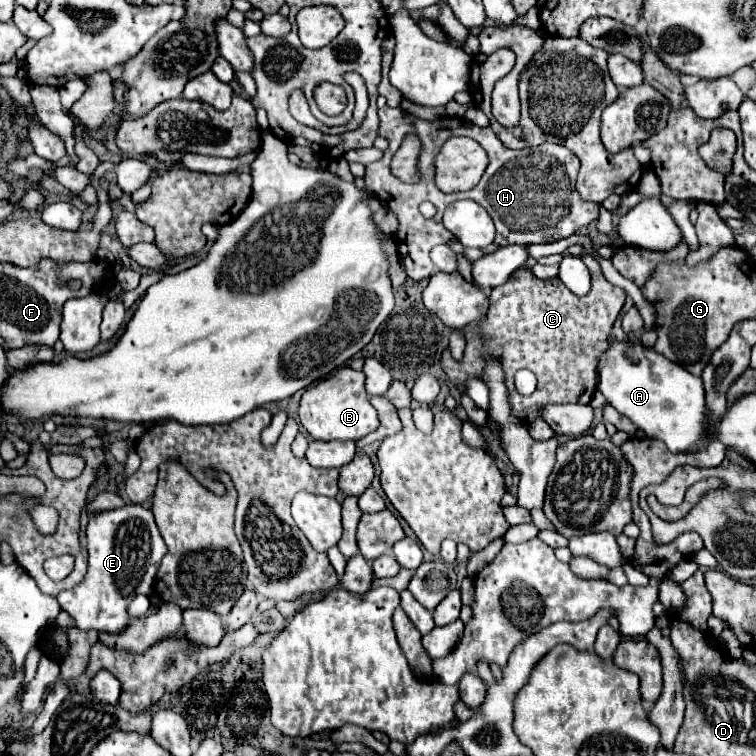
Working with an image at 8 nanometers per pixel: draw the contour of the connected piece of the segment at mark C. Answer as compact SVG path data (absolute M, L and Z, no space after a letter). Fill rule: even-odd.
M590 255L581 258L587 266L592 288L584 298L574 296L560 278L538 280L530 268L518 268L512 272L506 284L492 288L488 316L480 324L468 324L466 328L466 350L458 362L450 356L450 348L442 352L440 366L452 384L464 392L468 378L480 378L484 370L484 354L496 354L504 368L508 402L512 414L530 424L540 416L540 408L546 404L580 402L588 404L598 384L598 356L610 346L612 326L624 306L624 290L610 284L602 273L599 263ZM520 368L528 368L536 374L538 386L534 394L520 396L514 390L514 374Z

